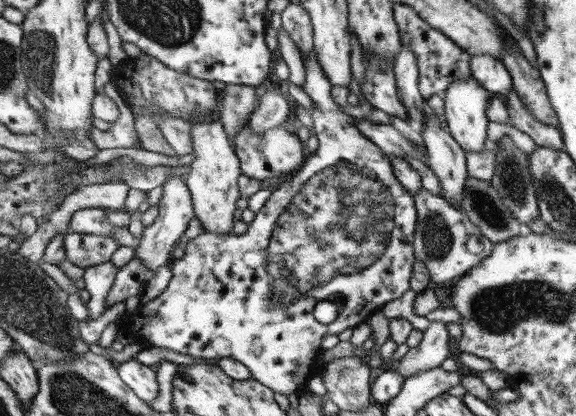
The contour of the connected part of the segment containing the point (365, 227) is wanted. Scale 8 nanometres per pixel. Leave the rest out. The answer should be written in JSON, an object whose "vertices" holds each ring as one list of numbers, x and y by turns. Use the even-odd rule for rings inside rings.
{"vertices":[[312,51,310,55,303,55,303,59,307,70,307,81,304,89,315,103,312,116,314,119,314,135,319,141,316,151,310,155,309,159,301,166,301,169,297,170,297,173,279,183,279,187,272,192,261,210,255,214,254,220,244,234,236,235,231,233,221,235,220,233,205,231,194,239,188,240,182,258,172,260,171,268,174,274,165,291,157,299,147,304,139,303,136,309,132,312,126,312,123,318,118,321,118,329,127,334,128,337,132,337,133,341,143,343,144,349,159,347,159,349,169,349,169,351,177,351,177,353,184,353,184,355,203,360,216,359,219,361,227,357,235,359,247,366,251,371,251,376,256,381,284,396,298,396,301,391,306,391,307,383,309,383,311,377,320,376,324,371,324,363,319,363,319,358,322,357,323,351,321,342,325,340,327,335,339,335,347,328,353,329,357,325,367,322,369,317,380,311,386,303,403,297,411,289,411,275,413,275,413,265,415,265,416,259,414,241,416,240,416,231,419,224,415,195,396,176,391,155,385,153,376,143,365,137,354,124,354,117,346,113,344,108,334,100,332,96,334,85,325,75,316,51],[305,261,311,263,307,271,303,269],[321,301,332,301,339,306,337,317,328,324,319,323,315,319,315,315,313,315,317,303,321,303]]}

